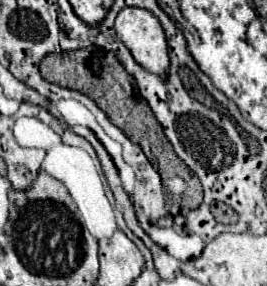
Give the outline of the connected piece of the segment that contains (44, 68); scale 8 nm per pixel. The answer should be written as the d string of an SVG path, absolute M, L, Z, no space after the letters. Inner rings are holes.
M89 45L85 49L79 51L71 51L71 53L61 53L61 55L49 55L41 61L41 75L43 79L47 79L49 83L55 83L59 87L67 87L67 89L75 89L81 91L83 95L87 95L89 99L93 99L97 103L97 107L101 107L101 111L109 117L109 121L119 127L133 143L137 143L143 153L147 155L147 159L151 161L151 165L159 171L161 179L167 181L175 175L179 175L185 181L185 191L183 191L183 209L197 209L203 201L203 189L201 183L197 179L197 175L175 155L169 139L163 133L163 127L157 123L157 119L153 117L147 101L139 95L139 97L127 97L125 89L121 87L121 83L111 75L111 71L103 73L103 65L105 63L105 51L97 45Z

